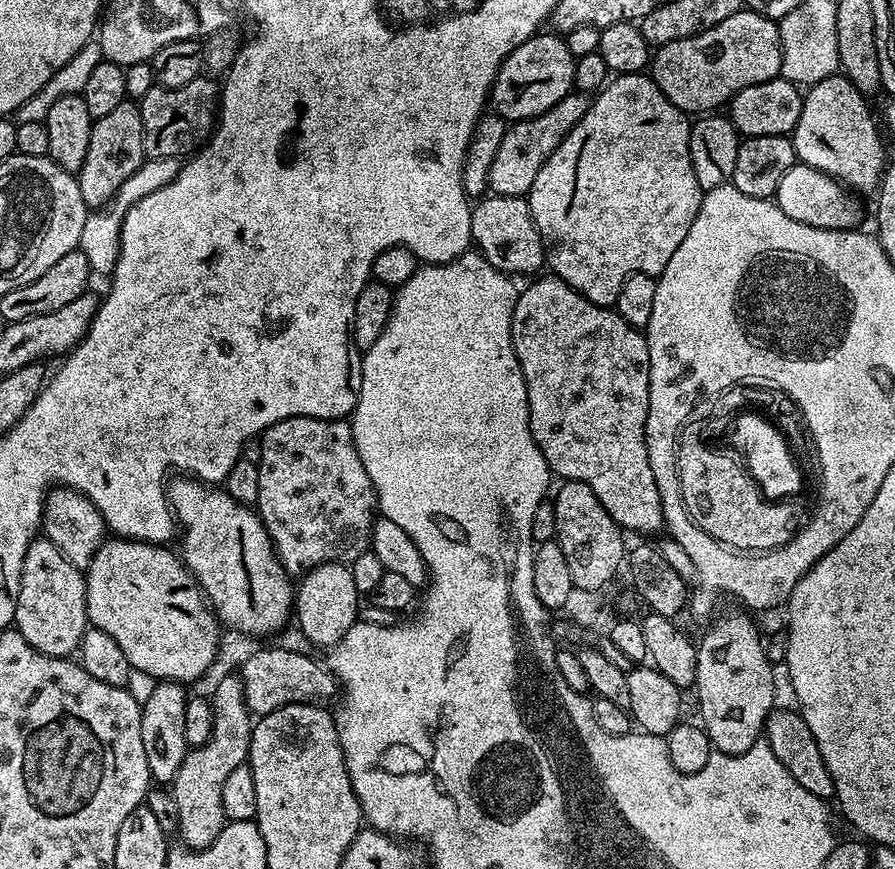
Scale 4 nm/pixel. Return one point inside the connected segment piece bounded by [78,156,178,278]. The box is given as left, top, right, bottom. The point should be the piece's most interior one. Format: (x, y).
(100, 241)

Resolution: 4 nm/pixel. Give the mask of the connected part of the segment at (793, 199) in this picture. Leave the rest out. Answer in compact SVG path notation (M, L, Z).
M799 162L792 164L790 170L782 174L782 182L778 182L774 197L774 203L782 210L782 214L786 214L786 218L794 218L794 222L806 222L806 226L818 226L826 230L856 228L864 216L860 200L859 195L853 194L832 176Z

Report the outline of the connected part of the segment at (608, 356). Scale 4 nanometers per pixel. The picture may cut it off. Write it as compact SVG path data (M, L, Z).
M544 274L536 280L528 289L521 291L516 298L514 314L512 315L512 345L514 354L520 363L522 378L526 382L526 394L528 395L528 413L530 414L530 430L538 450L546 458L549 469L556 472L564 480L577 480L586 482L594 494L598 494L598 502L606 506L606 514L614 518L614 522L625 533L631 532L656 532L665 527L664 511L658 494L658 482L654 482L654 470L650 466L648 447L644 431L646 430L646 414L650 406L650 350L648 349L648 337L641 329L630 326L626 318L617 314L615 307L595 304L587 300L582 294L578 294L564 280L557 276Z

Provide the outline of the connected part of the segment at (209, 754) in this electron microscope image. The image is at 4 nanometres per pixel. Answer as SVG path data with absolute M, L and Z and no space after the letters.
M239 675L224 676L210 693L214 710L214 730L202 746L189 748L178 774L172 780L170 791L178 806L176 832L188 848L204 849L218 838L226 823L222 810L222 786L226 774L238 770L248 759L248 747L254 739L252 726L254 717L248 710L246 694Z

